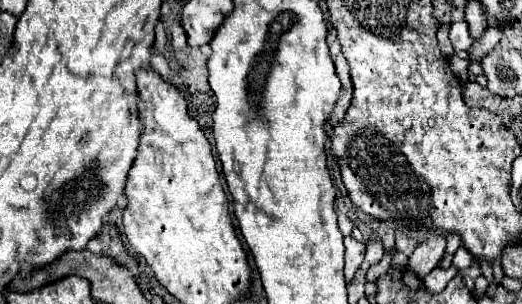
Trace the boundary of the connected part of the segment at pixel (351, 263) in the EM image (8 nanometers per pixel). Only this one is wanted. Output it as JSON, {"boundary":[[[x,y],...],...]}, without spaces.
{"boundary":[[[352,236],[344,238],[344,246],[346,246],[346,266],[344,266],[344,276],[346,276],[346,282],[350,282],[354,278],[354,272],[358,270],[358,266],[362,264],[364,260],[364,242],[358,242],[354,240]]]}

